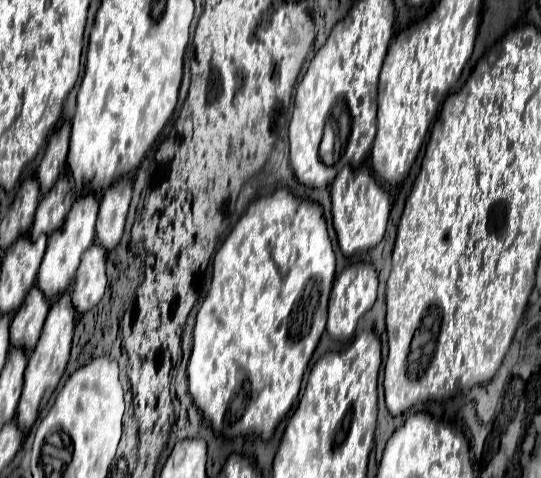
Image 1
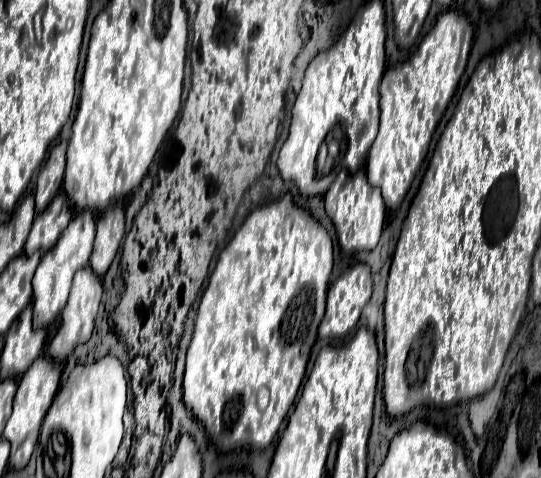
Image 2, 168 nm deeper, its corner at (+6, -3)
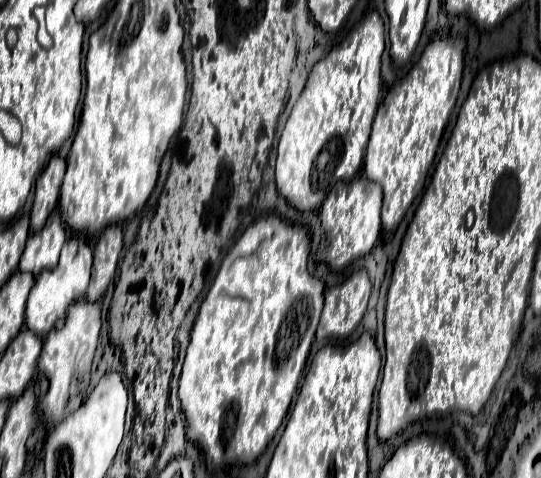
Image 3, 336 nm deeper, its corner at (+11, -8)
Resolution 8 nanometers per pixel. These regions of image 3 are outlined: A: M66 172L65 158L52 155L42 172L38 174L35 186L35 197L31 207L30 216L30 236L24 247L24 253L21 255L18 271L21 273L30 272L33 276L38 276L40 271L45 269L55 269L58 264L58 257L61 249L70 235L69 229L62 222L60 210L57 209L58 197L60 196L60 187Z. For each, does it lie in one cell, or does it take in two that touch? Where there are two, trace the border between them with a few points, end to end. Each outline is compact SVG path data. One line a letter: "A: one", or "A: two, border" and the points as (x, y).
A: two, border (56, 209), (46, 218), (46, 221), (39, 229), (31, 233)

